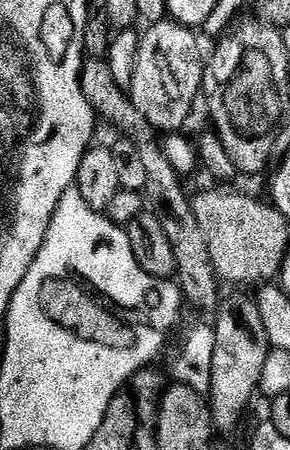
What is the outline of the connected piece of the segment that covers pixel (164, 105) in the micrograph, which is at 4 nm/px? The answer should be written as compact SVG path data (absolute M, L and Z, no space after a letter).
M176 20L154 22L146 34L140 35L139 52L135 56L135 76L127 93L133 106L146 117L157 132L177 132L189 118L197 94L203 90L203 54L197 47L197 38L192 29Z

